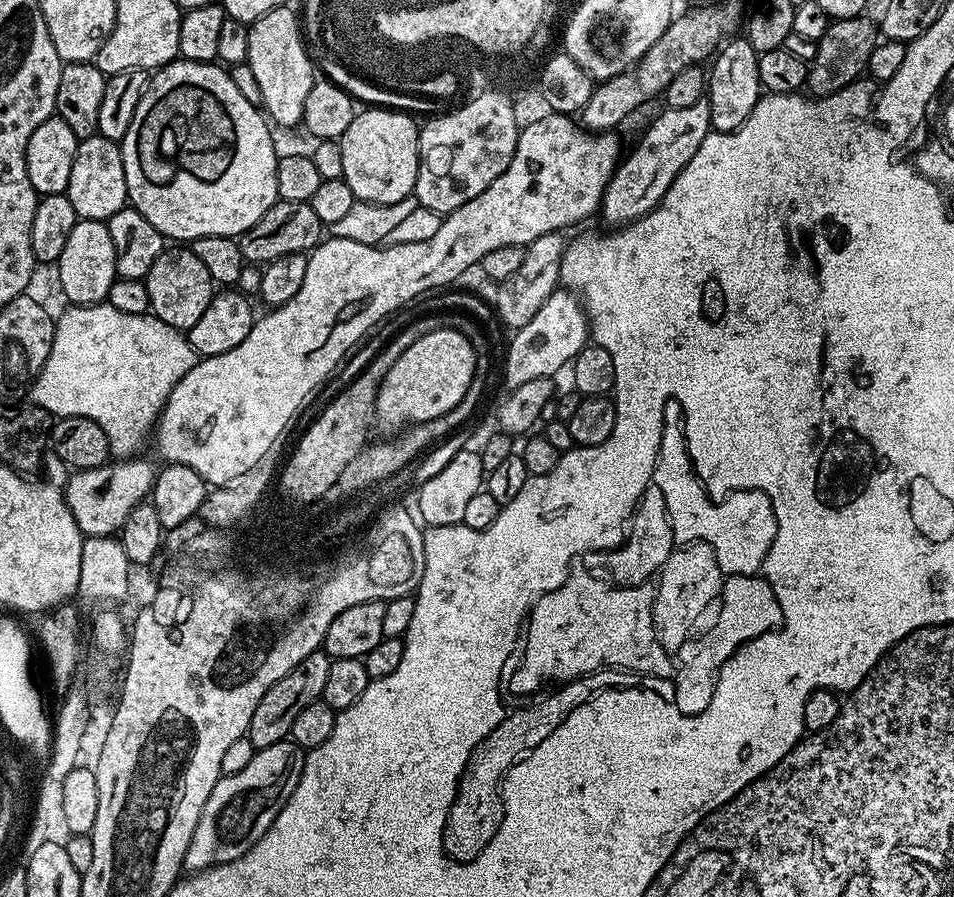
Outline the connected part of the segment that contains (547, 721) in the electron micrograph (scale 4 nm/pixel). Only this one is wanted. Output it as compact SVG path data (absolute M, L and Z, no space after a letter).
M601 670L567 681L559 690L553 691L556 692L553 696L545 695L540 698L545 700L537 699L535 702L525 703L528 704L525 708L510 713L497 728L487 729L482 742L478 742L478 746L470 754L464 773L460 775L460 785L446 814L444 845L447 848L486 847L504 822L504 800L496 800L496 795L500 792L500 779L509 775L512 765L523 760L539 744L544 744L546 738L550 738L550 734L558 730L558 726L567 716L571 716L576 709L585 707L591 701L588 699L598 695L603 688L624 688L627 684L638 682L648 691L645 693L653 697L669 702L674 698L674 683L669 678L641 676L638 672L623 670Z

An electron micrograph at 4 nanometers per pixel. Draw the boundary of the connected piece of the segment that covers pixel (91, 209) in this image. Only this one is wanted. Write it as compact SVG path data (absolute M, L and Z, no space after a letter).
M99 134L79 141L74 154L74 167L70 170L67 198L82 220L108 221L114 213L128 204L126 174L122 166L119 143Z

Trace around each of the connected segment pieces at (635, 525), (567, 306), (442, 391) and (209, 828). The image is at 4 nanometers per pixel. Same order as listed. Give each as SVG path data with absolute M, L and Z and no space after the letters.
M650 483L632 512L623 544L607 553L608 560L601 562L599 571L609 572L604 574L620 586L644 586L663 568L666 558L670 558L673 547L674 541L666 514L666 502L662 502L662 490L658 490L656 484Z
M557 290L546 302L539 307L534 318L530 319L526 325L515 329L512 341L508 344L508 357L504 360L504 380L508 383L509 389L522 386L522 382L530 382L534 378L543 376L555 377L556 372L560 372L571 365L572 359L584 348L590 340L590 321L584 315L583 303L571 291Z
M439 328L414 342L382 382L376 399L375 423L384 434L396 434L413 424L428 422L462 402L475 378L475 350L471 341L453 328Z
M292 739L279 740L274 746L259 749L238 774L221 775L214 790L210 790L210 798L206 798L206 806L202 806L198 826L194 826L194 838L190 838L184 868L192 874L203 872L216 864L234 862L254 847L274 818L278 818L290 794L294 794L294 786L298 786L298 778L302 778L305 755L305 749Z

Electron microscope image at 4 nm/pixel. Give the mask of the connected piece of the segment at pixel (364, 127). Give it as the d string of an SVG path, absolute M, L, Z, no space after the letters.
M368 108L357 111L356 117L350 122L350 126L346 126L346 130L340 135L340 149L342 150L342 174L346 186L350 186L350 190L356 195L357 200L364 200L367 204L393 204L394 202L402 202L402 198L413 195L416 179L419 174L419 136L420 128L418 124L411 120L404 112L391 112L388 108Z

